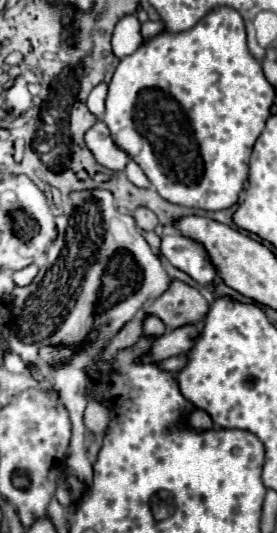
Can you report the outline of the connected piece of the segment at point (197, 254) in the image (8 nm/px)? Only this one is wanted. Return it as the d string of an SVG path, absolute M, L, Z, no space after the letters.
M164 234L160 242L160 254L172 262L172 266L184 270L198 284L212 284L216 276L214 264L208 260L204 246L188 240L182 234Z

